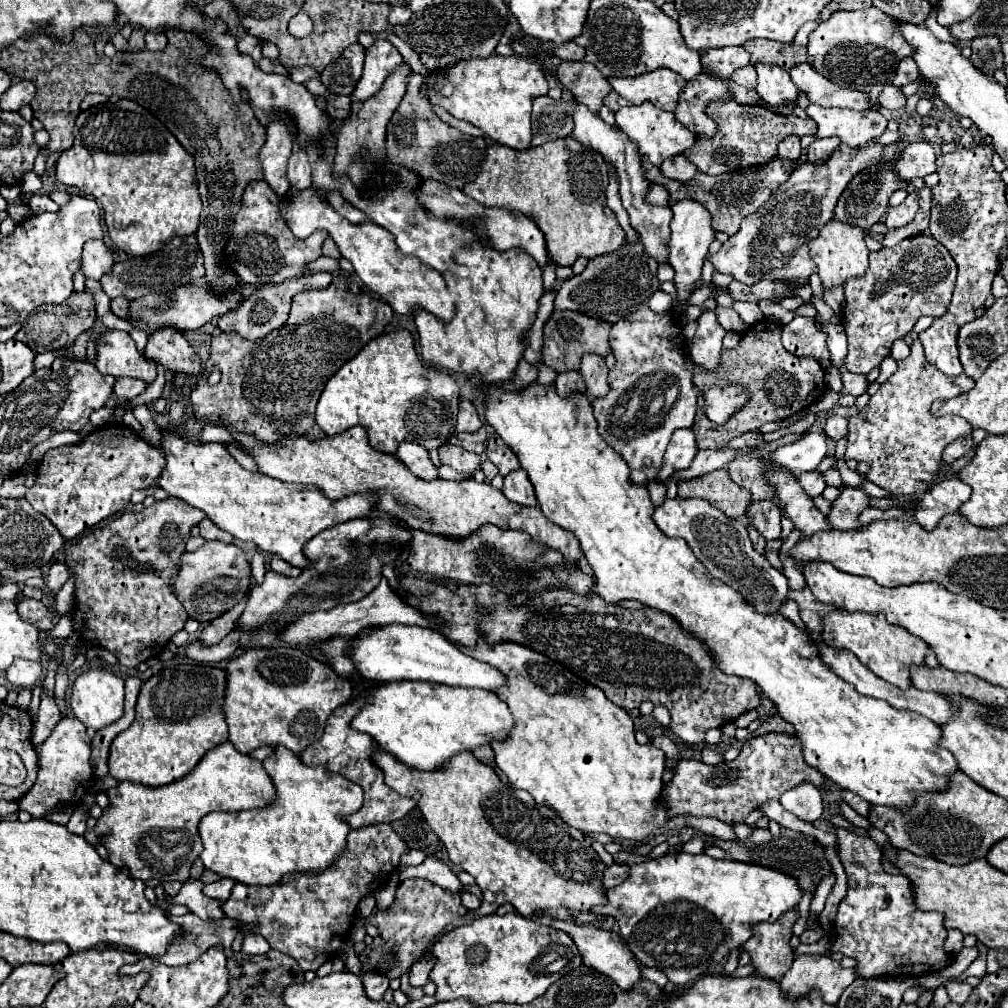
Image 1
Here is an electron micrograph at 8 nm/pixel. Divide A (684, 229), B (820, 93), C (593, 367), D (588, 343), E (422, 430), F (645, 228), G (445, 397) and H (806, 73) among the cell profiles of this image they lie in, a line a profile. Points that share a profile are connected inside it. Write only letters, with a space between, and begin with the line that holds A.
A
B H
C
D
E G
F

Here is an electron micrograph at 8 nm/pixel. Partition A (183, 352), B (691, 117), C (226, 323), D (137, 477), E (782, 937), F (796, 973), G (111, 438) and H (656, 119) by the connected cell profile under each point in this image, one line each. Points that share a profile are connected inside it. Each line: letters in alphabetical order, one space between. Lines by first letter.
A
B
C
D G
E
F
H

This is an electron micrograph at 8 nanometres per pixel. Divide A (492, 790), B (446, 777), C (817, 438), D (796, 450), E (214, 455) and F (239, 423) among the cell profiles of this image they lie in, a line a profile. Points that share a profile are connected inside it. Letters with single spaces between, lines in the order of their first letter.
A B
C D
E
F

